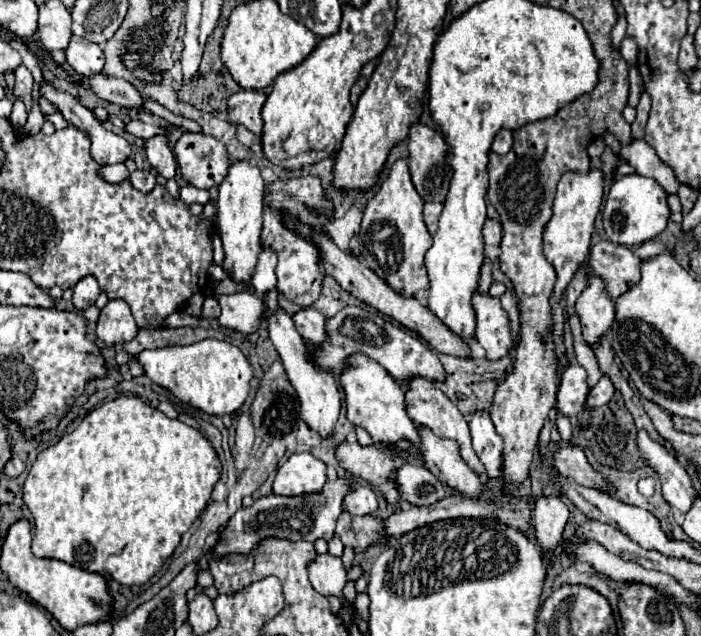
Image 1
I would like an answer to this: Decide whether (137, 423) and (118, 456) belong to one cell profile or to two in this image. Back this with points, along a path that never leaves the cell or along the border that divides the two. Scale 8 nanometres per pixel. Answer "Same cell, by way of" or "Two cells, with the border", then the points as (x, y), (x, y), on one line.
Same cell, by way of (120, 456)

